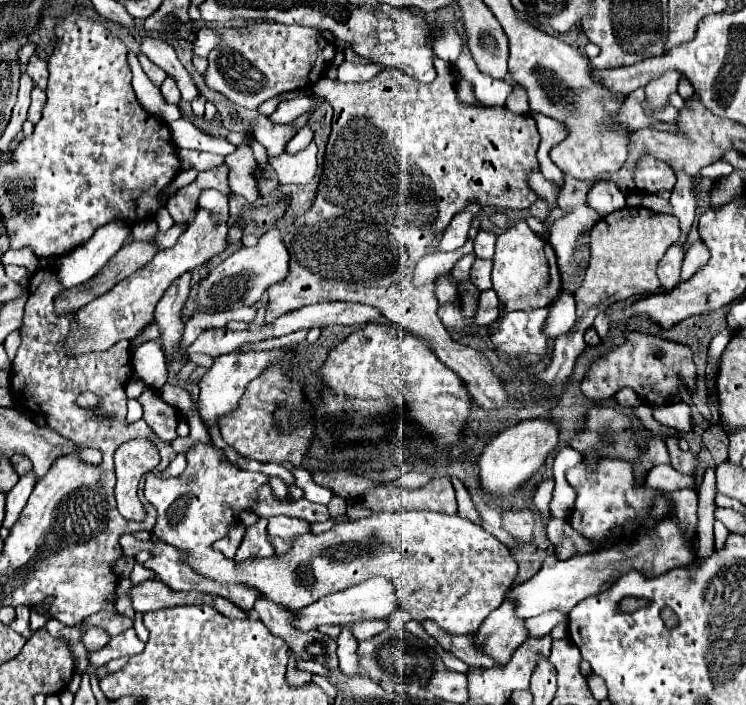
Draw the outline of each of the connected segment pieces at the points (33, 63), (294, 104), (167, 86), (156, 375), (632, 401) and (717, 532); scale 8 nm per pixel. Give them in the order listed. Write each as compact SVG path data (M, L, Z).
M34 55L30 61L28 61L28 67L26 67L26 73L30 75L30 79L34 81L36 87L40 89L46 89L46 79L48 79L48 69L46 69L46 63Z
M306 95L306 97L296 97L296 99L290 99L290 101L282 101L278 105L278 109L270 115L270 121L272 123L294 121L296 117L304 115L306 111L310 111L314 105L316 105L314 95Z
M166 77L166 81L162 83L160 91L162 91L162 97L166 99L166 103L174 103L174 105L180 103L180 93L178 93L176 83L172 81L172 77Z
M154 341L144 342L131 353L134 373L152 389L160 389L168 379L168 365L160 345Z
M622 387L614 397L616 397L618 405L628 405L628 407L638 407L638 405L642 405L642 399L640 399L640 397L636 395L636 391L630 389L630 387Z
M716 521L716 523L714 523L714 539L716 539L716 549L724 549L728 535L730 535L730 531L728 531L728 529L726 529L720 521Z

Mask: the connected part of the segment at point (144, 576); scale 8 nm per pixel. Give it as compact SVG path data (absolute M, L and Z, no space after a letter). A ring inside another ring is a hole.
M136 563L129 578L134 584L138 584L153 579L154 573L151 570L146 569L142 564Z

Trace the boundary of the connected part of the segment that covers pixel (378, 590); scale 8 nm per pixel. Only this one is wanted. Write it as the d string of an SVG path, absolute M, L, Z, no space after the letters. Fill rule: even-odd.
M372 577L366 579L360 585L348 587L344 591L332 593L330 597L322 597L320 601L304 607L298 611L298 621L296 627L300 631L308 631L308 629L316 629L320 625L348 625L348 623L356 623L362 619L386 619L392 611L398 609L398 599L396 599L396 585L392 579L386 577Z

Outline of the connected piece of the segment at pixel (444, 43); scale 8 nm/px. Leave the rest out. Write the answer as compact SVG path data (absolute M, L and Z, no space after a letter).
M448 29L448 33L444 33L440 41L436 41L436 55L454 65L464 47L466 47L466 37L460 37L454 29Z

